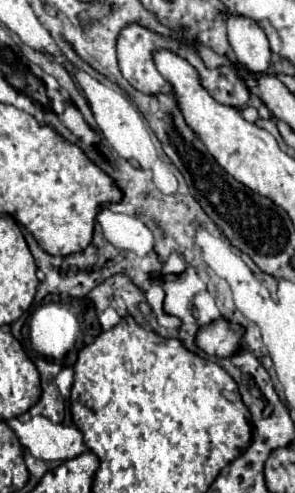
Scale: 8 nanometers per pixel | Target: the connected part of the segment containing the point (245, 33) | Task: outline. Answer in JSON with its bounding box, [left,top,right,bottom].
[227,17,271,73]

